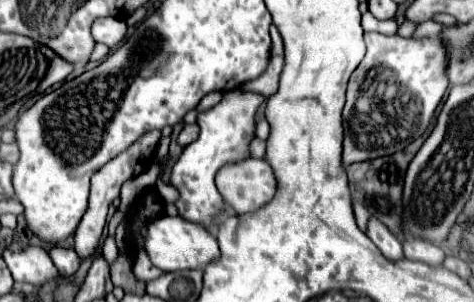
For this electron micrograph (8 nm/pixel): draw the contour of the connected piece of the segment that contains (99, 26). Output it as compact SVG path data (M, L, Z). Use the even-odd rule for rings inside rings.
M100 17L92 25L92 35L94 35L96 43L116 47L126 35L126 23L116 17Z

